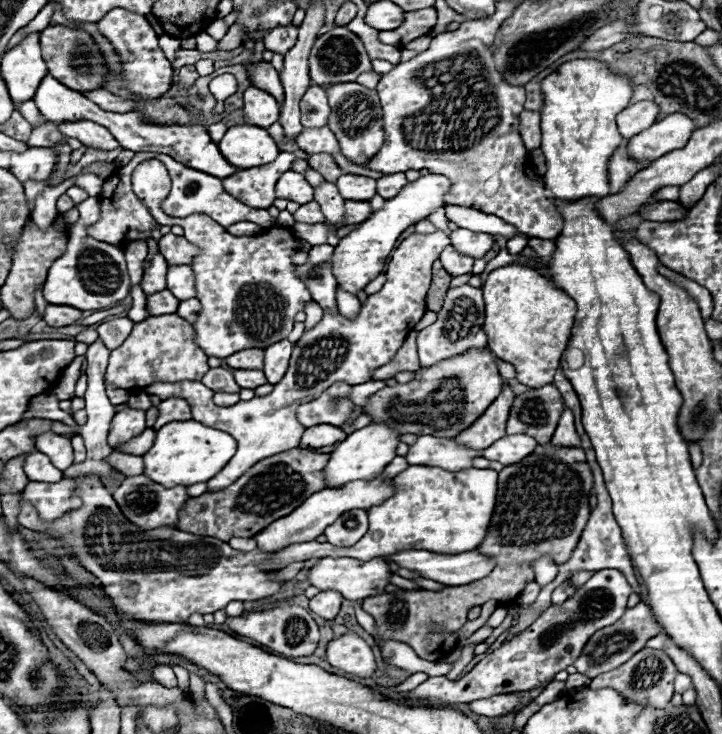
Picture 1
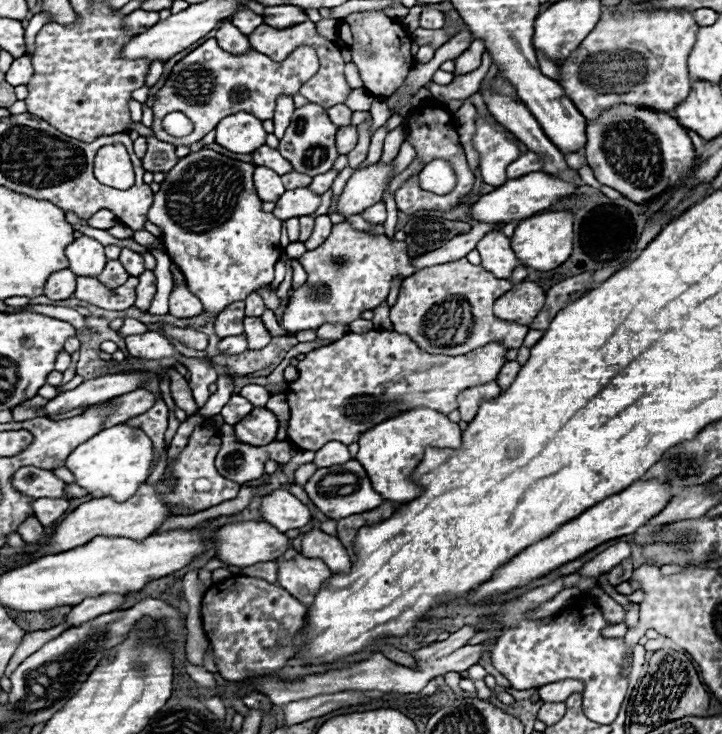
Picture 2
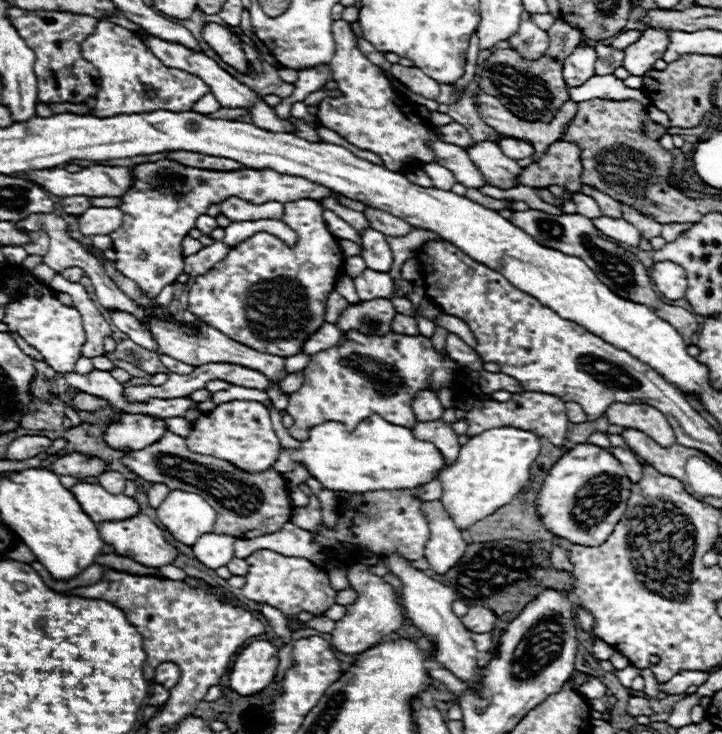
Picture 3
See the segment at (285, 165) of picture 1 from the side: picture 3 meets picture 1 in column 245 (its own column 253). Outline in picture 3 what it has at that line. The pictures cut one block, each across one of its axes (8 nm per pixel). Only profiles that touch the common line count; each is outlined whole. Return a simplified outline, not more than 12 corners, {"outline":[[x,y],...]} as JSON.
{"outline":[[130,166],[114,266],[148,296],[184,268],[182,240],[228,196],[324,200],[274,170]]}

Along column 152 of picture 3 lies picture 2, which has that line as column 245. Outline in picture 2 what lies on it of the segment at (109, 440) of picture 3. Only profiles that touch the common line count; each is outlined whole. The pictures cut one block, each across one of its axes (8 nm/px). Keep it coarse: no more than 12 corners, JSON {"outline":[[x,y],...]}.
{"outline":[[254,408],[236,426],[246,444],[270,444],[276,416]]}

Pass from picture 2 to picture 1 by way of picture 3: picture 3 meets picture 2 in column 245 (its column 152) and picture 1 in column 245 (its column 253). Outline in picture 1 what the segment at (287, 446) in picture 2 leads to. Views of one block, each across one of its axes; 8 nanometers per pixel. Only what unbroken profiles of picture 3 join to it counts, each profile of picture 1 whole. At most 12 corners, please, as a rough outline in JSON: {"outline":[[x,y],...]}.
{"outline":[[328,454],[264,458],[186,500],[176,528],[252,538],[326,488]]}

